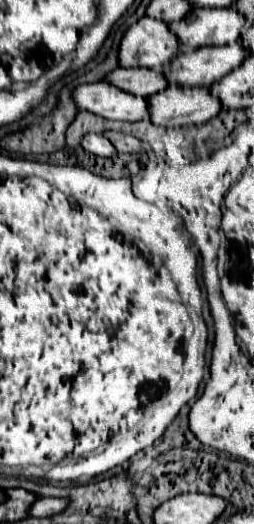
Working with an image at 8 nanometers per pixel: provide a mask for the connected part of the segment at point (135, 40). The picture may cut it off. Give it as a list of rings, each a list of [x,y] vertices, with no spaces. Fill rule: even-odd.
[[[144,16],[132,24],[122,38],[120,66],[146,66],[164,70],[178,54],[178,48],[178,36],[166,22]]]

